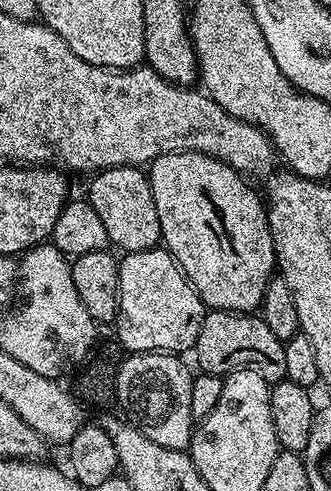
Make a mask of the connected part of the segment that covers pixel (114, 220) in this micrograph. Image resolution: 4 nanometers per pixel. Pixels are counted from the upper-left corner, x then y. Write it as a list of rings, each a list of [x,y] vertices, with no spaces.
[[[110,166],[91,178],[88,201],[108,232],[110,246],[119,246],[126,254],[155,249],[162,241],[162,233],[147,171],[136,166]]]

